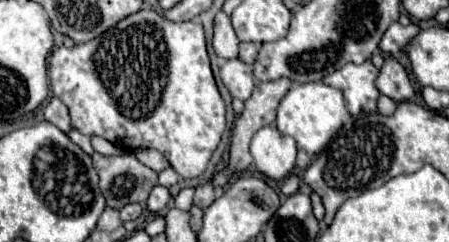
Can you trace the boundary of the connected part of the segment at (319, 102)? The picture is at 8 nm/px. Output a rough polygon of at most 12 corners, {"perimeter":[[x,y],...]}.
{"perimeter":[[293,85],[275,123],[315,155],[339,133],[343,93]]}

